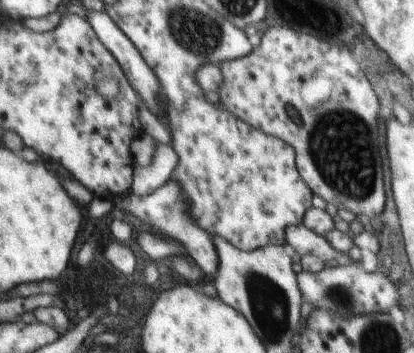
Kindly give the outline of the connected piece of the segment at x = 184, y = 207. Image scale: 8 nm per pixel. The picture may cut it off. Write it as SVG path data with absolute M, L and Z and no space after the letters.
M168 179L160 188L157 188L151 195L145 197L136 196L134 193L128 192L120 200L120 208L130 212L132 216L140 218L142 222L150 224L152 228L156 228L158 232L168 236L168 239L176 240L178 244L182 244L185 252L192 256L195 264L204 271L209 280L216 274L219 260L212 235L206 232L191 217L189 200L177 180Z

